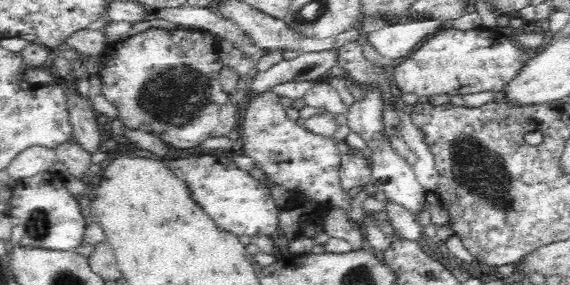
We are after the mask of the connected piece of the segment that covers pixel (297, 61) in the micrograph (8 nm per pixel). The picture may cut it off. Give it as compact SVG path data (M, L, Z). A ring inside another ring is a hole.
M334 49L301 51L294 59L280 60L268 70L259 71L254 78L248 79L248 84L254 94L260 94L288 82L320 82L336 65L338 66L338 51Z

